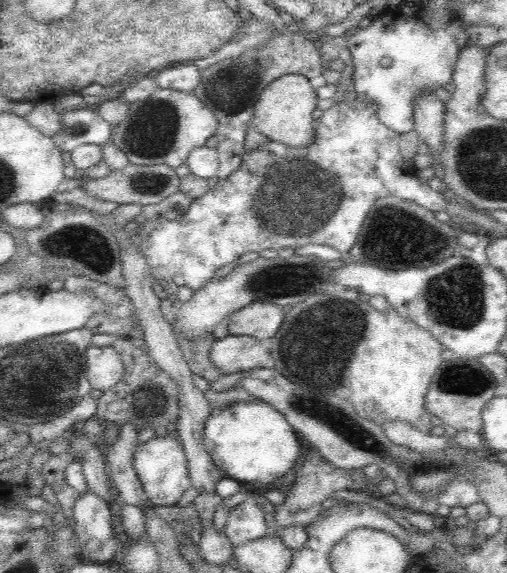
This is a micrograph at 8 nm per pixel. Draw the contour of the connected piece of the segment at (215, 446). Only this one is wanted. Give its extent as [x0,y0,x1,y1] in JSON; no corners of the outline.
[204,400,301,487]

